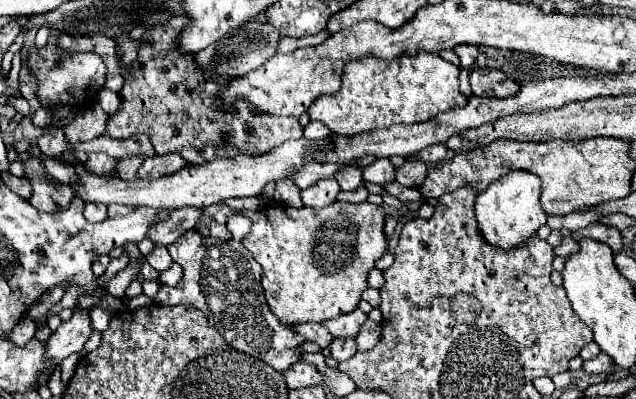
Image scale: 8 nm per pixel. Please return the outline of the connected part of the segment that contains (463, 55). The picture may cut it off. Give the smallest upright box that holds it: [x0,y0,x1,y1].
[454,45,478,69]

